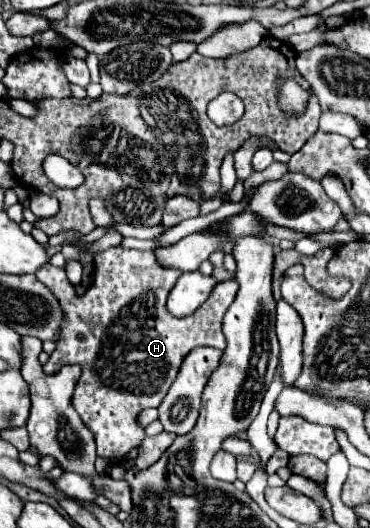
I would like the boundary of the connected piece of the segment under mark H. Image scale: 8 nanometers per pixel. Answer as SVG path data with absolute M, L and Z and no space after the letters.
M113 247L107 251L99 251L93 255L95 271L93 283L81 297L73 297L73 291L67 287L47 287L63 309L63 323L61 335L57 341L57 349L51 353L49 361L43 365L43 371L53 375L67 363L79 363L83 367L81 379L73 393L73 407L83 419L83 423L93 431L97 441L97 455L109 459L111 463L121 463L121 459L141 445L145 439L143 427L137 423L137 417L147 407L159 407L165 393L173 385L177 371L195 347L217 347L225 349L225 337L221 331L221 321L229 305L237 295L237 281L219 283L219 289L211 293L209 301L199 307L199 315L187 317L173 317L167 311L167 295L173 289L181 271L173 267L165 267L157 261L153 251L137 251L137 249L123 249Z

